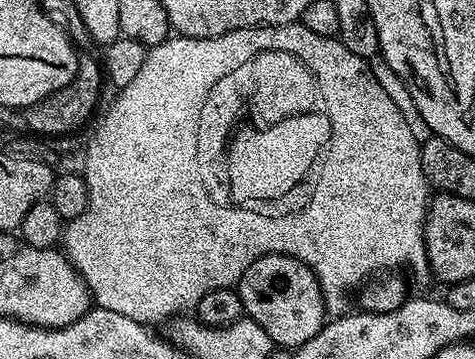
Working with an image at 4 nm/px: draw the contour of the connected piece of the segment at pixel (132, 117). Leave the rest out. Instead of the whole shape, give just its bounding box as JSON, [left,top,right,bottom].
[64,23,430,323]

